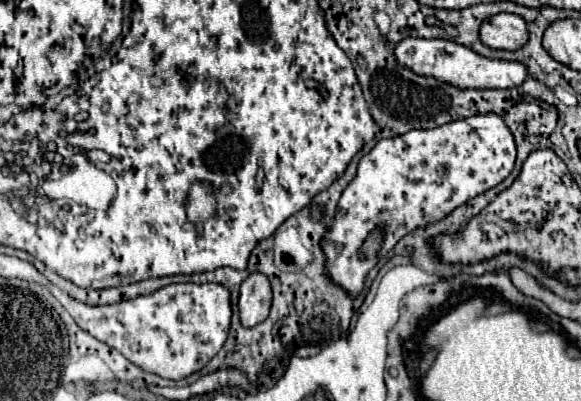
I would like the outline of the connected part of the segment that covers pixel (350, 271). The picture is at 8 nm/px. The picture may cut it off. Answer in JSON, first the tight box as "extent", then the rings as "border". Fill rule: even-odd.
{"extent":[322,114,516,298],"border":[[[498,114],[472,116],[432,130],[410,130],[402,136],[380,140],[358,164],[356,178],[346,186],[338,200],[336,214],[322,238],[326,254],[326,276],[338,284],[350,298],[358,298],[368,272],[412,230],[442,220],[466,200],[500,184],[514,168],[516,144],[512,132]]]}

